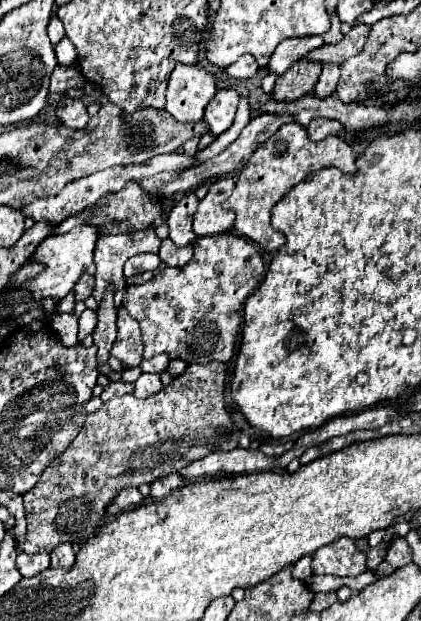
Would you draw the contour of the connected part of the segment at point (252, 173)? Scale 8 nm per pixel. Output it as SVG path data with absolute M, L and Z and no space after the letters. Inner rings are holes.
M297 122L283 124L267 142L263 142L251 154L251 158L243 164L239 172L235 190L227 200L227 206L237 214L235 230L239 230L241 236L259 244L265 252L273 252L281 248L285 242L285 236L283 232L271 226L271 218L269 218L271 208L279 202L279 198L283 198L283 194L287 194L307 174L329 166L339 168L343 174L355 174L355 154L343 138L327 136L321 142L311 142L307 138L305 126L299 126Z

